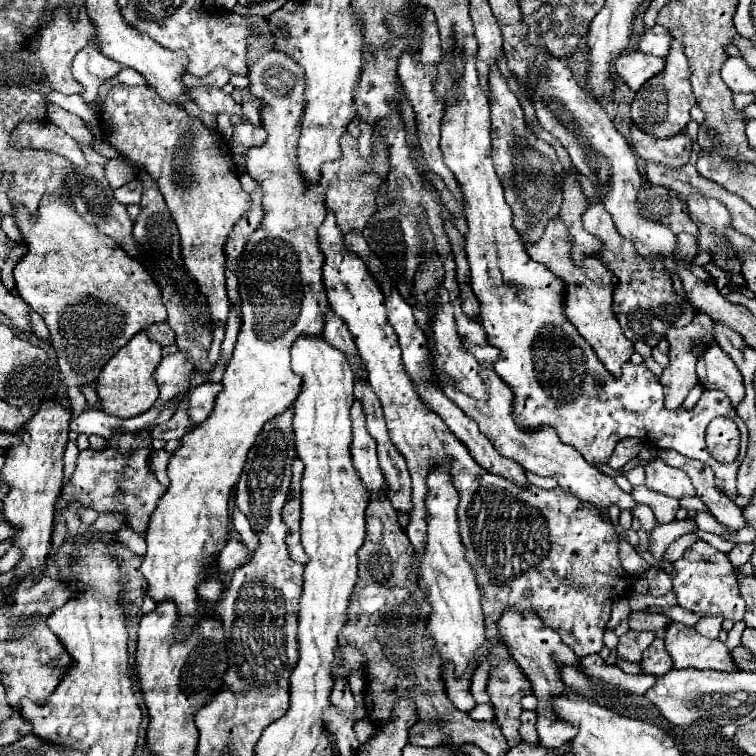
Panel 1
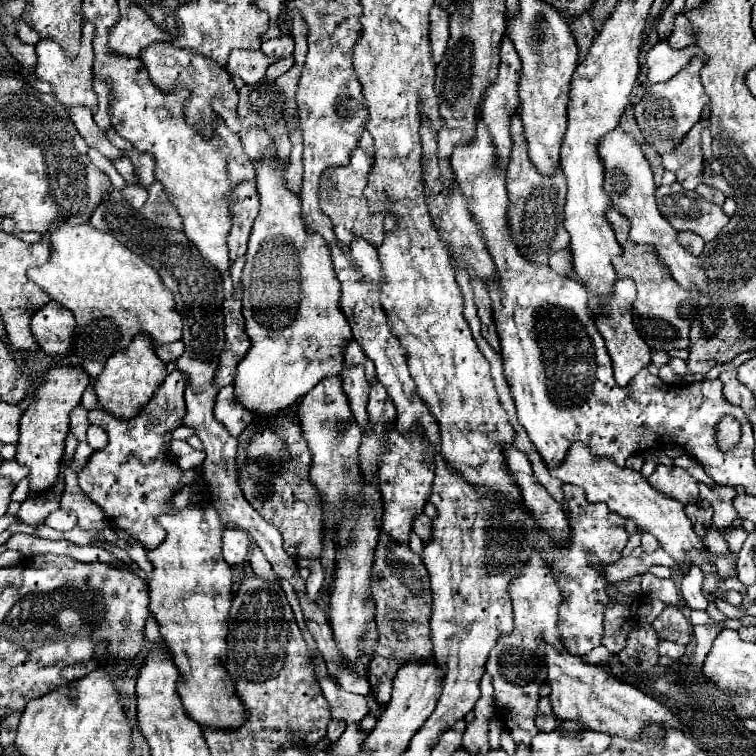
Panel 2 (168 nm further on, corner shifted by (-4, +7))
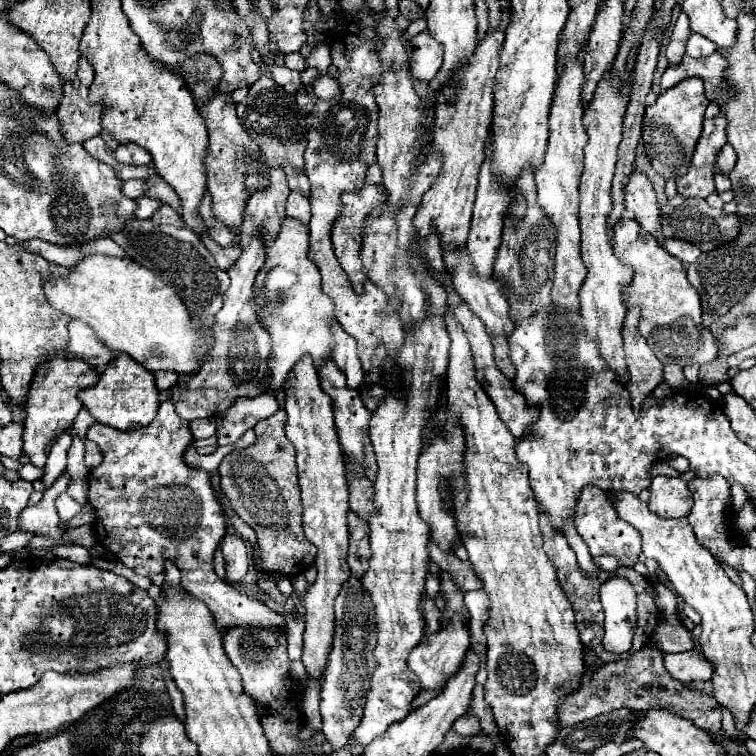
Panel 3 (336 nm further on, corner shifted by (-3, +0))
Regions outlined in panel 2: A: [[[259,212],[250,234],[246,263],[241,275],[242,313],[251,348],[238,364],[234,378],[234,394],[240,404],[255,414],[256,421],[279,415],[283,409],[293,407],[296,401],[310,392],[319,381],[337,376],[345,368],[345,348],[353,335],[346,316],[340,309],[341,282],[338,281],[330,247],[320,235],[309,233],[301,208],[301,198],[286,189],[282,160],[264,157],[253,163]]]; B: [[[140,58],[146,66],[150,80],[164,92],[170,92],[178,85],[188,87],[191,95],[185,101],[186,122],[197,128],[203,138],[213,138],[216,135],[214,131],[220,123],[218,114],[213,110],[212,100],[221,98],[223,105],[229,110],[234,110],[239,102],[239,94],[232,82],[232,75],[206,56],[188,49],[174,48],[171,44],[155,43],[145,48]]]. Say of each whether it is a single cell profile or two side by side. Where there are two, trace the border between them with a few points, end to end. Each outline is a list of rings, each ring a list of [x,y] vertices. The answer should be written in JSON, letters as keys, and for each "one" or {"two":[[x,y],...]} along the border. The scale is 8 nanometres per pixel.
{"A":"one","B":"one"}

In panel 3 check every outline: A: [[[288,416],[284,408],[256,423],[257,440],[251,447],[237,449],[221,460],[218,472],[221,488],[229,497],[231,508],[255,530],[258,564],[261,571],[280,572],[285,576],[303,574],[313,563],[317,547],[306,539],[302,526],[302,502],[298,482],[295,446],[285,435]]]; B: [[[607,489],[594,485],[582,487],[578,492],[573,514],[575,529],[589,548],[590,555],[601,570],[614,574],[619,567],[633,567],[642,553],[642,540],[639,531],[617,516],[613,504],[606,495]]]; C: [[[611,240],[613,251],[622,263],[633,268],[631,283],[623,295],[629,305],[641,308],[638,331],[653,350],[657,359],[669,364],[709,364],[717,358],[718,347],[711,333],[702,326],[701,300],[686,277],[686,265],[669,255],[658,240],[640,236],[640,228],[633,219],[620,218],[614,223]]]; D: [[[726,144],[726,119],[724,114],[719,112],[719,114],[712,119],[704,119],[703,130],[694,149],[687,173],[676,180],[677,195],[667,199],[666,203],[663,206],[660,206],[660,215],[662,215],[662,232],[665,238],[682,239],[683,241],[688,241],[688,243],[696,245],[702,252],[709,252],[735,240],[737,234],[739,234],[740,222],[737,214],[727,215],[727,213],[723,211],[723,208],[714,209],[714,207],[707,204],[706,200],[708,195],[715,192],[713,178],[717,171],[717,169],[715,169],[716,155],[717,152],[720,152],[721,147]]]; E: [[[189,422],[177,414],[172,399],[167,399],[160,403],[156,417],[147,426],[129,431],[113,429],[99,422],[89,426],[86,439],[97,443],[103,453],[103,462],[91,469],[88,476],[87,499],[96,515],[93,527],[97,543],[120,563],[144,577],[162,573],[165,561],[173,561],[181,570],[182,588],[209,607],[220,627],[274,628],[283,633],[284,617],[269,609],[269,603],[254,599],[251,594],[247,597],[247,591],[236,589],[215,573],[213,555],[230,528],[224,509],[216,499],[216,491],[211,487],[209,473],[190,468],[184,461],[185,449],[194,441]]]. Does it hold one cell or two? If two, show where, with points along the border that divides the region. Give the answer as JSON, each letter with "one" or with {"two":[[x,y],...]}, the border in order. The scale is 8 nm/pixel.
{"A":"one","B":{"two":[[593,557],[601,554],[611,554],[622,565]]},"C":"one","D":{"two":[[677,192],[685,196],[705,199]]},"E":"one"}

